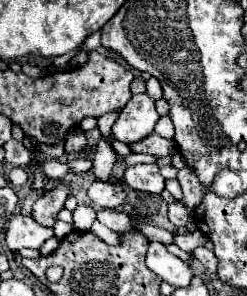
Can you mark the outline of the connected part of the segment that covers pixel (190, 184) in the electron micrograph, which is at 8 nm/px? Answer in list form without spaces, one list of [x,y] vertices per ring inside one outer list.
[[[185,166],[183,170],[179,170],[177,180],[179,180],[181,188],[183,188],[183,204],[185,204],[187,208],[191,208],[191,210],[193,210],[195,206],[199,206],[199,202],[201,202],[201,198],[203,198],[203,194],[205,194],[205,188],[201,186],[197,174],[193,174],[193,170],[189,170],[189,168]]]

